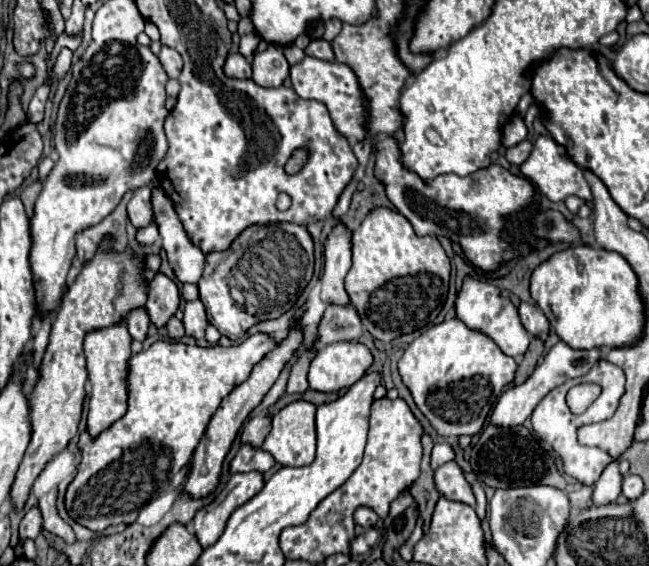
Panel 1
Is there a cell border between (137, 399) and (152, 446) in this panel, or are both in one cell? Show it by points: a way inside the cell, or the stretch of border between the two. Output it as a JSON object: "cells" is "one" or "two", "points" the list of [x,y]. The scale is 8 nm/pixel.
{"cells":"one","points":[[151,422]]}

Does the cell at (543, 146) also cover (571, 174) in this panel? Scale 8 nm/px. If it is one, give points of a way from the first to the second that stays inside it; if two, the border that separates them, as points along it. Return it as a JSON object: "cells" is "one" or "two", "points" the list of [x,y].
{"cells":"one","points":[[549,161],[547,166]]}

